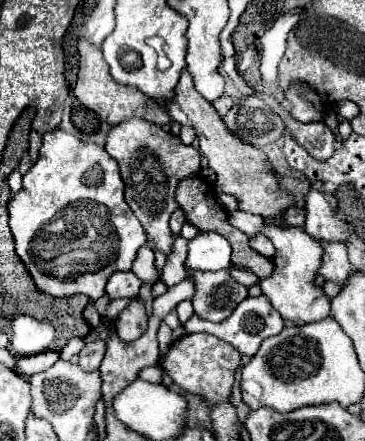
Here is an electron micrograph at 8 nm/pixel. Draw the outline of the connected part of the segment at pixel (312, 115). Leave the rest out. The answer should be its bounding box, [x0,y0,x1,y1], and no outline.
[286,83,322,123]

